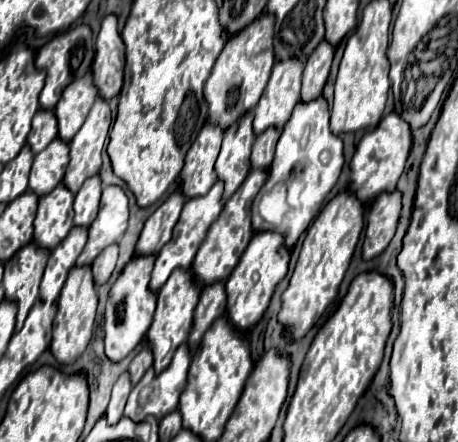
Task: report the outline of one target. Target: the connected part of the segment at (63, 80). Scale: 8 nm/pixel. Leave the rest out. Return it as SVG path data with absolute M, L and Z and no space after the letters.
M79 24L79 26L73 26L69 28L67 32L61 32L57 34L55 38L51 38L45 46L39 48L37 52L37 58L35 58L35 66L45 70L45 86L41 90L41 96L39 96L39 104L43 110L53 110L63 88L79 78L79 76L85 76L89 70L91 70L91 64L93 64L93 56L95 56L95 46L93 46L93 34L91 34L91 28L85 26L85 24Z

